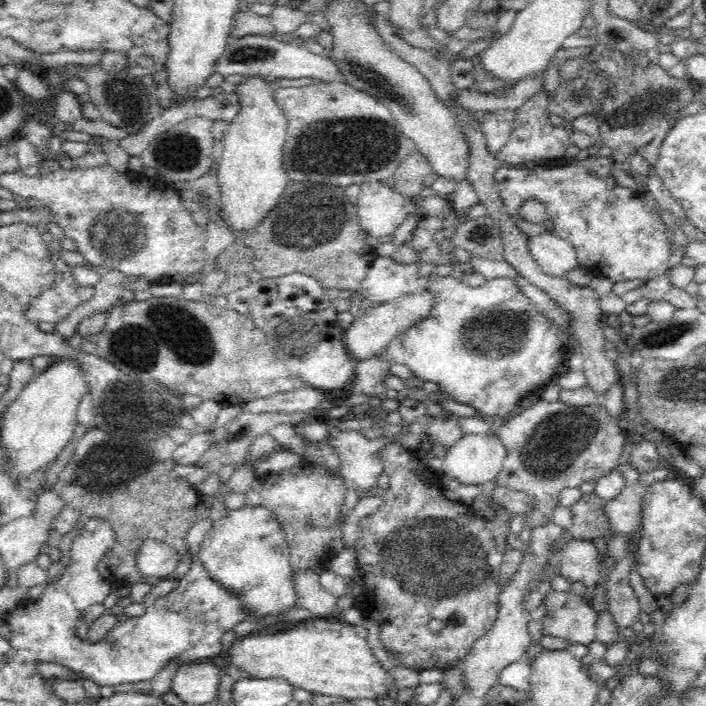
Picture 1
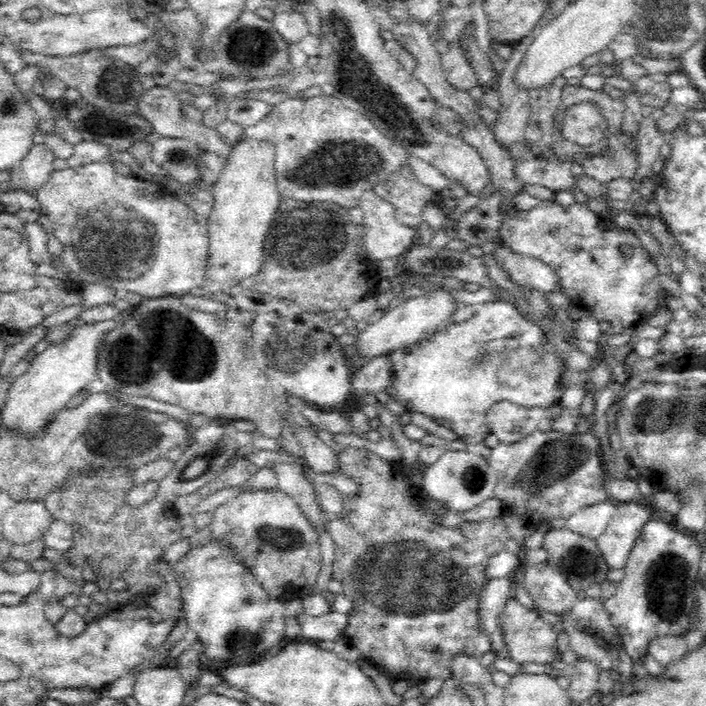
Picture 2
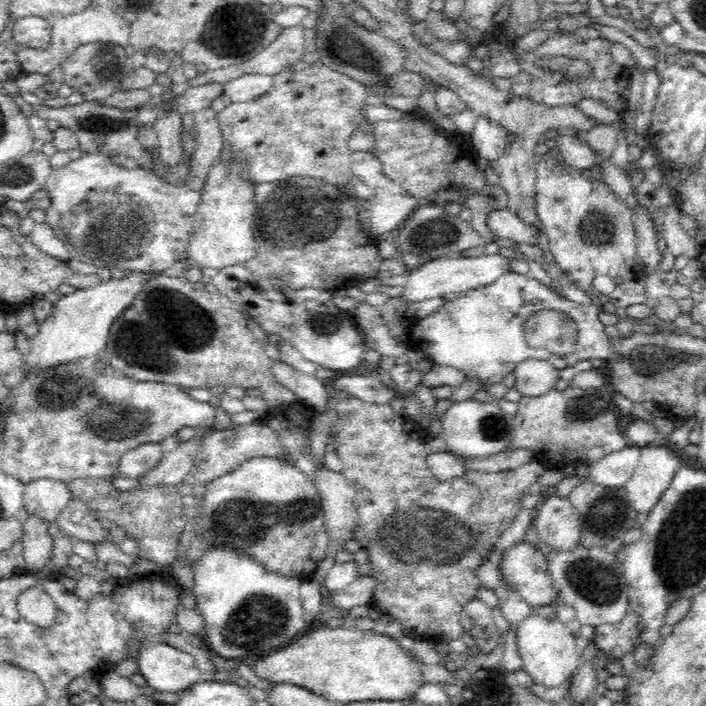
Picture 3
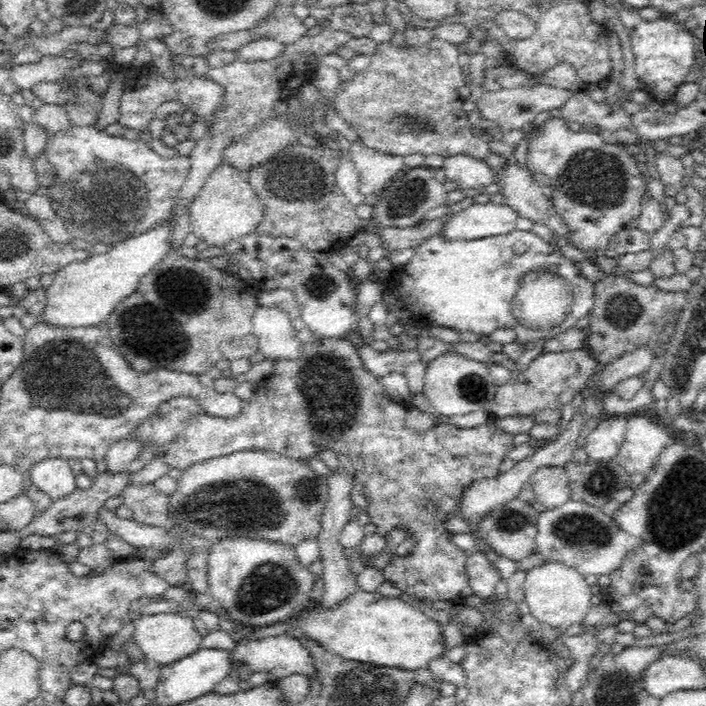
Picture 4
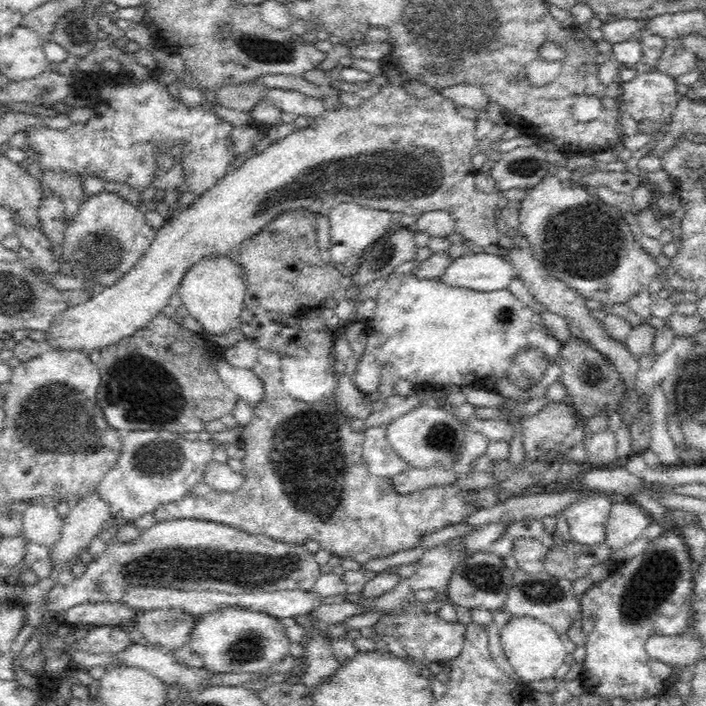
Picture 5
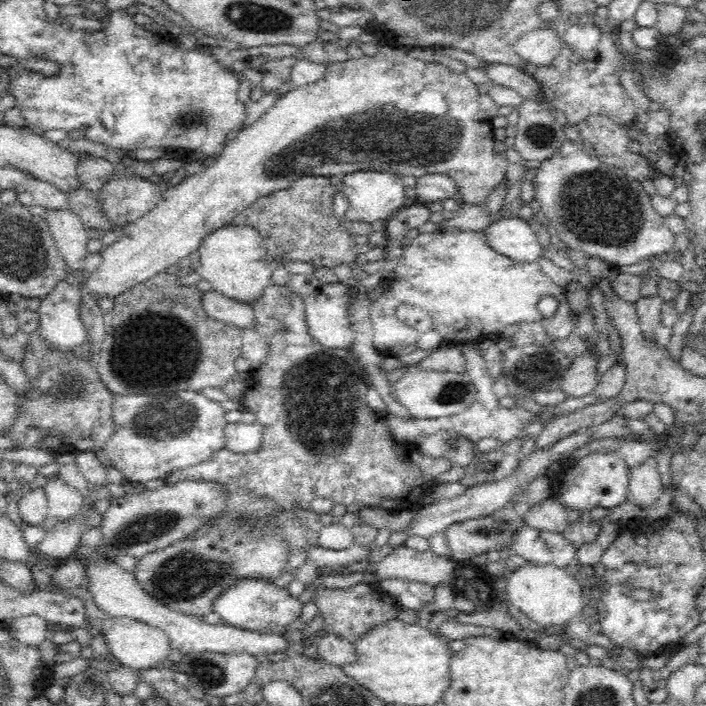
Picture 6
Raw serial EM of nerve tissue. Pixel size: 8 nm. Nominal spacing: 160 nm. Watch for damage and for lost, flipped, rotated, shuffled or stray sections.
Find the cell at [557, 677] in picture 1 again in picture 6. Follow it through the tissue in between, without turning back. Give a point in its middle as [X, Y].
[550, 597]

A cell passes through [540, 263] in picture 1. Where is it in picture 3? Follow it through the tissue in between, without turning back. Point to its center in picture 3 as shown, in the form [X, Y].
[504, 225]

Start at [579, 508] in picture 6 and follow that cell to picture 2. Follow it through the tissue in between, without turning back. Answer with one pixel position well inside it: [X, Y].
[591, 522]

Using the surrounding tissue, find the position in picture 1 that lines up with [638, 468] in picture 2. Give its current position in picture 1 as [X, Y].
[650, 426]

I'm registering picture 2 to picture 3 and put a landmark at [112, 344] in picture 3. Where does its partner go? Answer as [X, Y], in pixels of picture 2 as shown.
[109, 363]

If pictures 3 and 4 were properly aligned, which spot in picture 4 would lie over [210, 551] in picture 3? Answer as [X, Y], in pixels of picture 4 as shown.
[215, 528]

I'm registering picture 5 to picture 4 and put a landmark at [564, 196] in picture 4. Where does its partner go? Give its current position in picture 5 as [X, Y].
[550, 260]

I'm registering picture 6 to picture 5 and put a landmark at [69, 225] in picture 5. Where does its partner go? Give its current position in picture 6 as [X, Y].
[77, 189]

